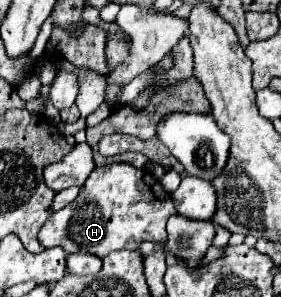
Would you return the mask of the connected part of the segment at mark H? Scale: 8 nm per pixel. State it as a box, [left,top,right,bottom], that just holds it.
[40,163,176,259]

